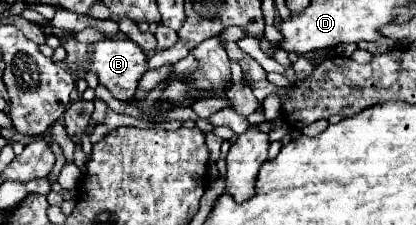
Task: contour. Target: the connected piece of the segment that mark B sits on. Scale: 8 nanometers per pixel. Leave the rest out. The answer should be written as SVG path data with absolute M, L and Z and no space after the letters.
M102 39L96 43L92 69L96 71L98 79L106 89L120 101L130 101L136 93L138 81L148 71L148 57L146 53L130 39Z

